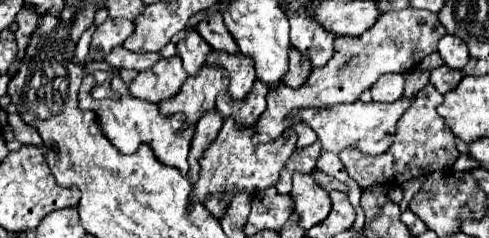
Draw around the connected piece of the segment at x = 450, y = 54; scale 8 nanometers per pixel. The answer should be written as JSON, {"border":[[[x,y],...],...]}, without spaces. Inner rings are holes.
{"border":[[[449,33],[439,39],[439,55],[443,57],[447,67],[457,69],[457,71],[461,71],[469,61],[467,45],[459,37],[449,35]]]}

